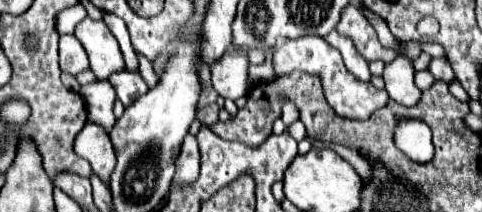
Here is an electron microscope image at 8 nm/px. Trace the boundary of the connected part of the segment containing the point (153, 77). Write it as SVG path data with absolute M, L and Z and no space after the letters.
M136 52L140 64L140 74L147 83L149 88L153 88L159 82L159 75L157 75L152 67L151 62L141 55L140 53Z

